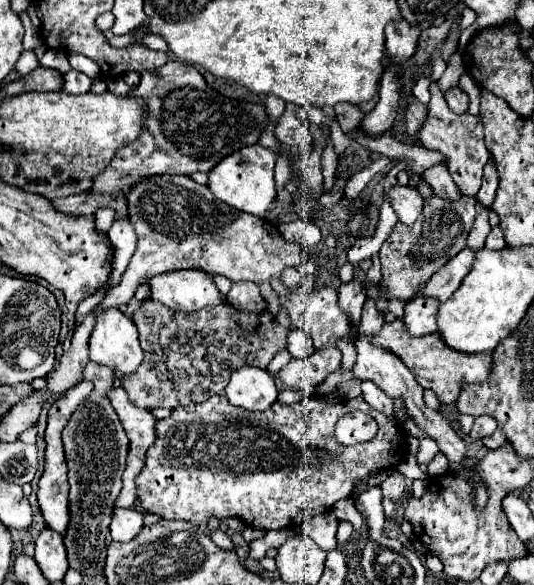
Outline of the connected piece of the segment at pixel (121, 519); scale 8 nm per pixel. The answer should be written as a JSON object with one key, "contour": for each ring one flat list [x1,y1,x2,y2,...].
{"contour":[[116,509,116,519,112,521,112,539,126,543,132,541,142,529,142,513,134,509]]}

